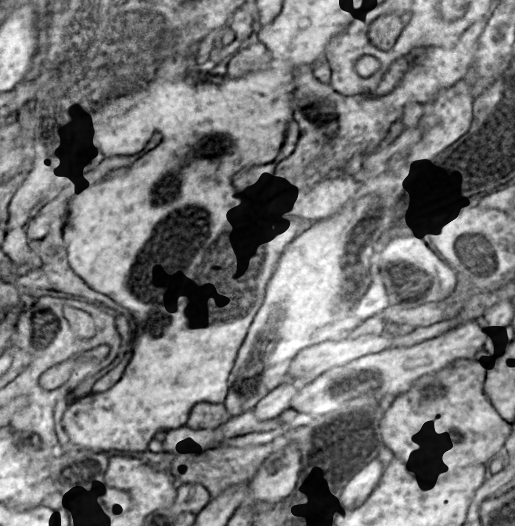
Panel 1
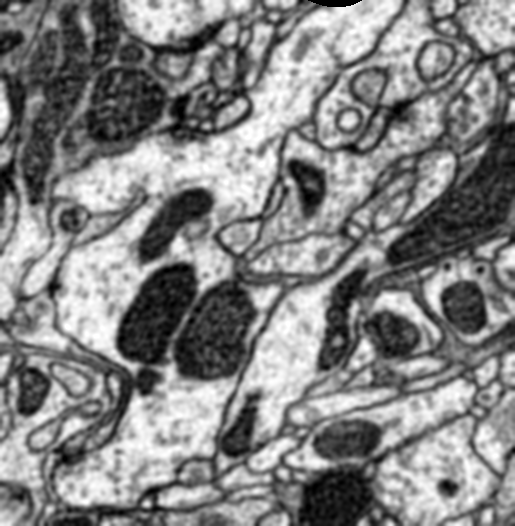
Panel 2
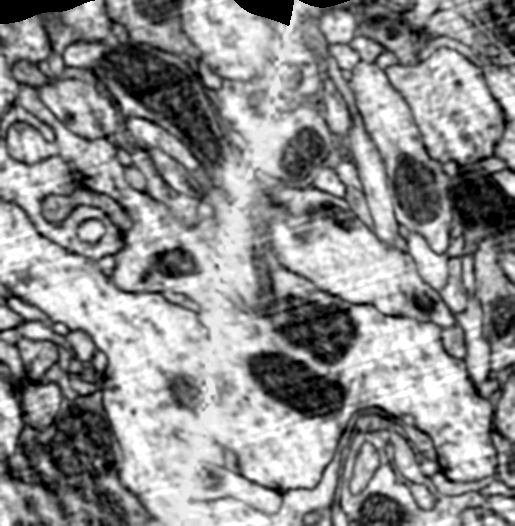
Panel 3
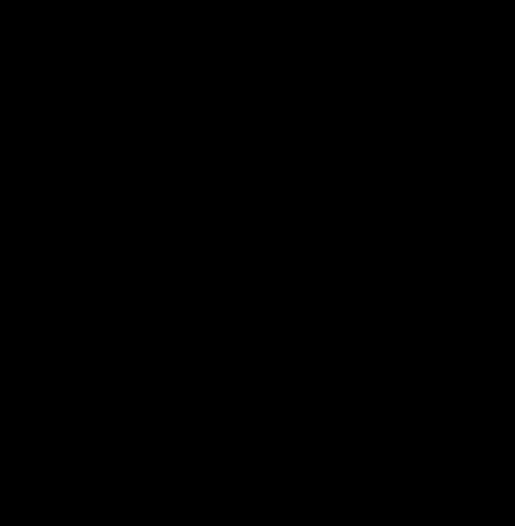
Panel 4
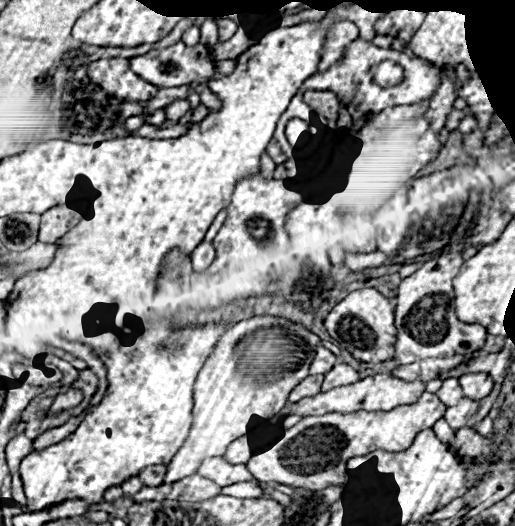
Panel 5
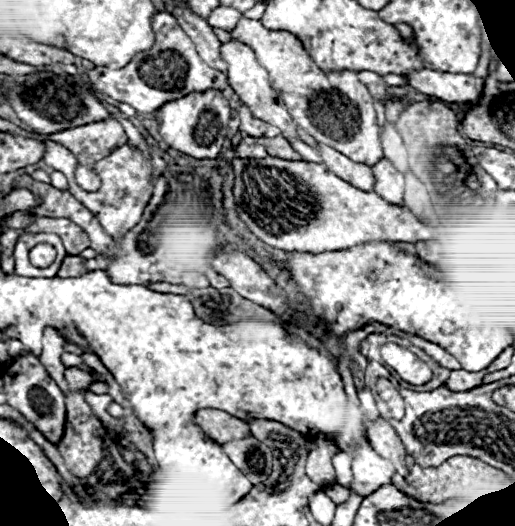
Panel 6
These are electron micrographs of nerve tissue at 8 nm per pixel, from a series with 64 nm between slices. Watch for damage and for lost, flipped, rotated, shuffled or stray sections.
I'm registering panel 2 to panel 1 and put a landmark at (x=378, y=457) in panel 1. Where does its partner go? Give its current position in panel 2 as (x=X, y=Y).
(x=369, y=511)

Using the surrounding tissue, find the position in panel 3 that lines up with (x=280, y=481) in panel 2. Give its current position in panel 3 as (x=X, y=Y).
(x=459, y=257)

